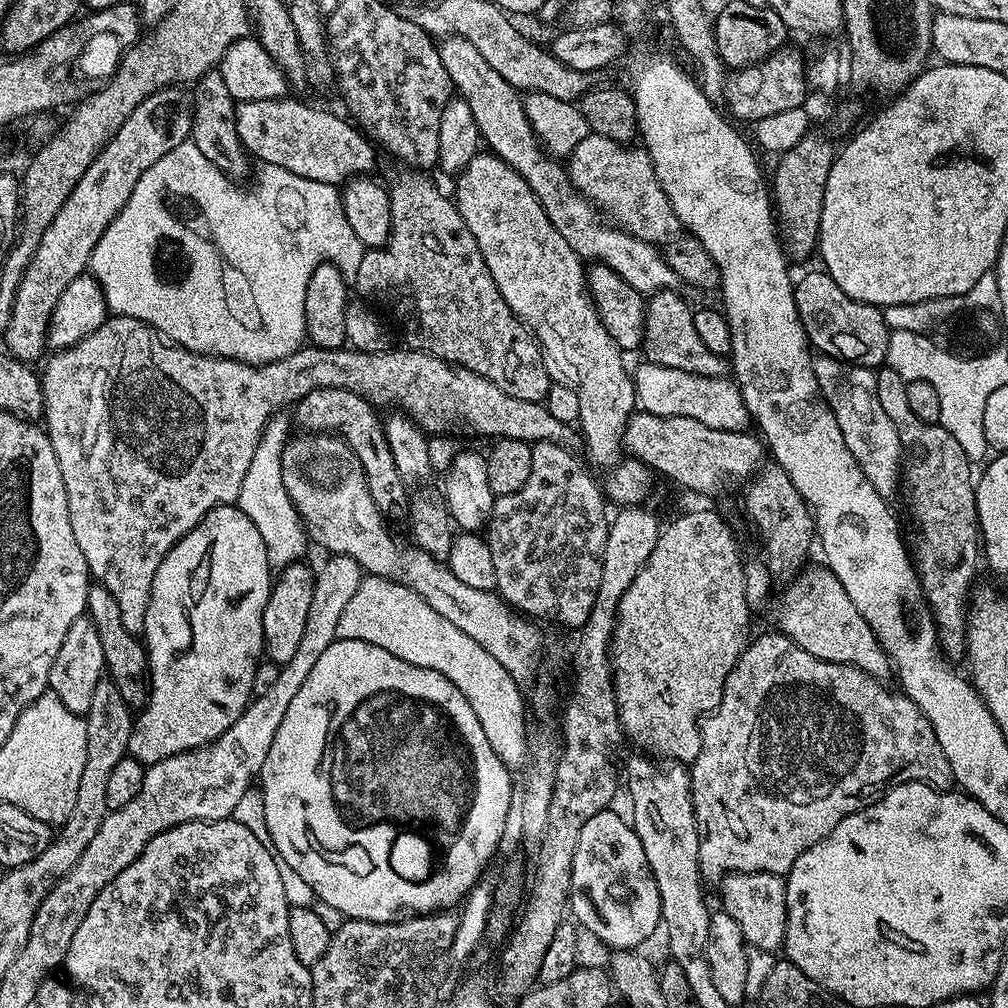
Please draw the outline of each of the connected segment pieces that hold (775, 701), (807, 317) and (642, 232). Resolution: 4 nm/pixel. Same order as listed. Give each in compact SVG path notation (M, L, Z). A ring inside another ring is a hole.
M776 630L758 637L757 640L755 637L745 648L726 678L722 702L703 721L700 737L702 746L698 750L698 758L690 766L690 775L694 818L696 828L700 831L700 874L708 882L719 882L729 872L769 872L775 876L787 877L788 871L792 869L794 862L798 862L801 854L810 850L810 846L822 842L822 838L826 838L826 834L830 834L830 830L834 830L834 826L838 826L842 818L872 803L874 798L893 788L895 784L908 784L916 780L920 784L930 784L937 790L951 789L954 784L950 762L946 762L946 754L942 754L942 746L938 746L938 738L926 714L922 714L920 707L909 696L905 696L900 690L892 693L881 681L854 666L814 658L814 654L802 650L802 646Z
M823 270L808 272L795 281L792 289L798 306L798 318L808 335L809 345L817 353L833 356L849 364L863 364L865 368L879 369L887 358L890 329L884 313L875 304L858 302L834 282ZM817 348L817 349L816 349Z
M589 134L567 157L566 167L574 187L630 235L657 246L681 235L681 222L643 147L619 144L605 136Z

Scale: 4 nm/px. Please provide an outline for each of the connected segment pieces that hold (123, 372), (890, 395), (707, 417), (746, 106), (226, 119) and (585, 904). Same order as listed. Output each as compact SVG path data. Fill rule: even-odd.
M109 315L107 322L102 326L98 326L98 330L94 330L94 334L90 334L86 338L82 338L82 342L78 342L74 346L69 348L62 348L53 351L51 355L47 357L48 365L45 366L44 372L42 371L42 387L44 390L44 411L42 413L43 423L46 425L46 431L50 442L54 446L54 454L58 458L58 470L62 470L62 482L66 486L66 502L68 503L68 513L70 514L70 526L74 530L74 538L78 542L78 546L82 550L82 554L86 558L88 563L88 571L91 579L95 583L101 584L106 590L110 590L110 594L114 594L114 602L118 602L118 610L122 610L122 622L126 625L126 630L132 636L140 636L143 633L146 626L146 610L150 606L150 598L152 597L152 583L154 582L154 574L158 570L158 566L162 566L162 558L166 558L166 554L181 540L186 534L190 534L190 530L194 530L194 526L198 526L198 522L202 522L202 518L210 510L214 510L218 506L223 504L236 504L238 494L242 490L242 482L246 478L246 469L250 466L250 461L254 458L254 450L258 450L258 442L262 438L264 433L264 427L268 425L268 421L273 419L277 415L276 412L283 404L289 404L289 406L295 405L306 394L310 394L310 390L322 390L323 388L333 388L334 390L350 390L354 394L363 396L365 400L371 402L373 405L381 406L380 404L392 404L388 406L395 406L404 415L412 417L412 421L419 424L424 429L425 433L433 434L432 432L444 432L452 423L465 424L468 428L473 428L476 432L481 432L484 436L492 436L491 438L503 438L506 440L527 440L529 442L535 442L538 440L549 440L555 444L562 444L565 446L575 445L575 440L578 440L578 432L575 427L572 428L564 420L559 420L550 409L547 408L547 403L539 400L523 400L521 396L511 396L506 394L506 390L502 390L498 386L494 386L494 382L490 382L484 376L474 374L470 370L465 368L453 367L447 360L432 356L429 352L417 352L415 350L403 350L404 352L392 352L393 350L385 350L382 352L357 352L355 348L351 346L345 346L342 348L317 348L315 346L302 346L294 354L290 354L286 358L281 360L275 360L269 364L261 364L259 367L255 364L243 364L237 360L224 360L220 356L200 356L197 352L191 352L185 348L181 348L180 345L169 342L165 337L161 336L156 329L150 327L149 324L143 324L140 320L134 318L126 318L125 316L113 316Z
M884 366L876 372L878 402L882 402L882 410L886 410L886 418L890 418L890 422L894 422L894 426L898 430L900 447L903 455L906 457L906 463L902 468L902 480L906 485L906 488L908 484L908 504L910 507L912 507L912 516L914 519L916 519L917 526L920 527L920 541L917 542L916 548L914 544L914 572L918 577L918 584L920 580L921 590L924 591L924 600L926 603L928 603L929 610L932 611L933 622L931 623L934 625L936 631L944 636L944 644L946 644L947 648L950 649L947 659L952 662L957 662L956 660L963 661L965 659L966 649L968 647L968 609L970 607L970 593L973 591L972 579L974 579L976 576L976 556L978 560L978 557L982 552L982 537L976 523L976 485L974 483L974 472L972 476L974 464L971 460L968 460L965 451L959 446L957 439L954 438L952 434L948 433L940 423L927 424L926 422L922 422L922 418L916 417L916 415L911 412L910 402L906 398L907 385L908 382L902 378L901 374L898 374L897 370Z
M644 362L640 369L635 369L634 383L639 407L650 414L694 418L694 422L702 422L702 426L710 426L714 430L743 432L749 427L750 415L746 402L740 393L740 386L724 376L699 376L698 374L690 374L686 370L674 370L661 364Z
M791 46L771 52L765 60L759 60L758 63L751 64L748 68L735 69L724 81L724 100L729 108L727 111L737 121L755 122L766 118L766 114L779 114L782 110L794 110L805 103L804 99L808 94L810 95L810 87L806 60L800 57L798 49L791 48Z
M211 70L195 81L196 96L194 92L194 107L192 110L192 134L190 143L198 146L214 166L232 177L233 180L243 181L243 176L248 172L250 157L243 142L238 136L236 125L236 106L238 101L226 90L226 82L222 82L219 70Z
M605 810L594 814L594 818L590 818L590 822L586 822L586 826L582 826L582 834L578 838L578 850L574 850L574 866L572 867L572 894L570 897L570 912L574 917L575 923L581 929L584 928L592 936L597 936L604 944L609 944L609 949L639 949L643 940L651 938L655 932L661 927L660 919L660 895L658 894L658 886L652 877L650 866L646 862L646 850L642 850L642 842L638 842L638 834L632 828L631 823L627 819L624 820L620 816L615 816L612 810Z

